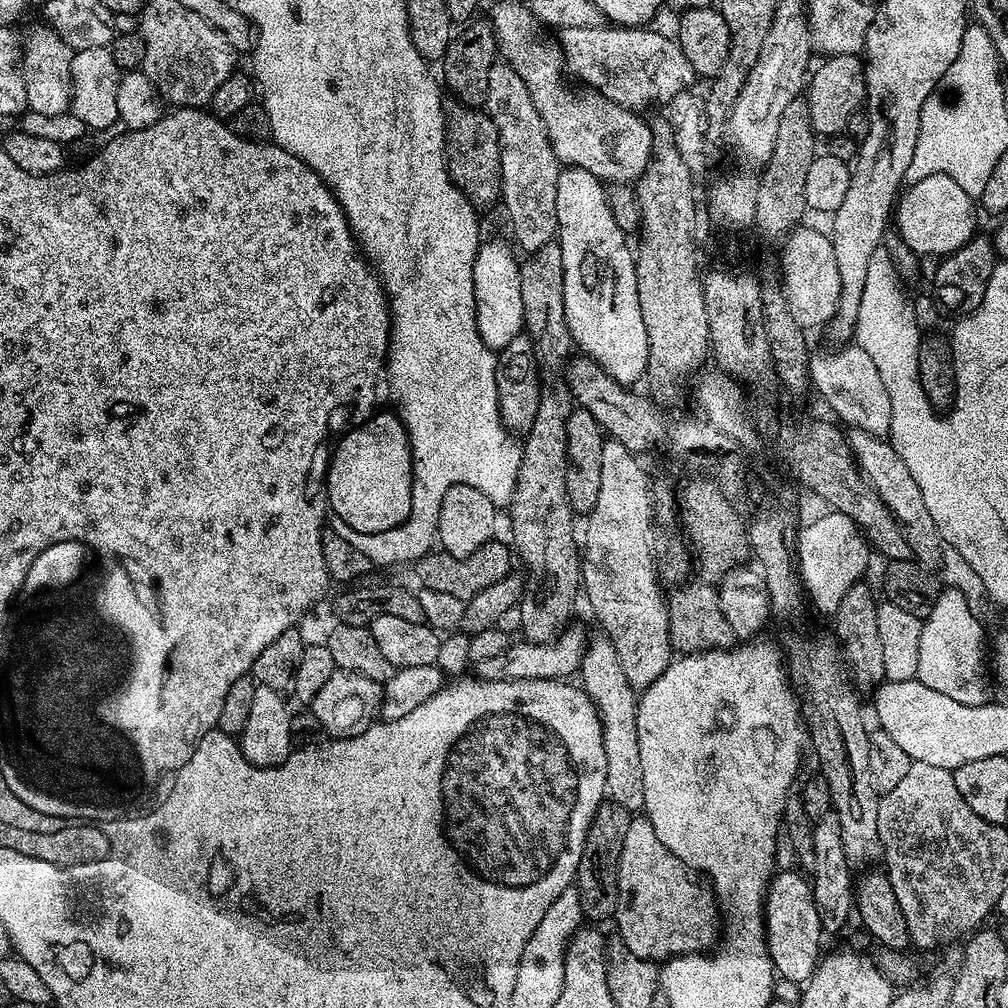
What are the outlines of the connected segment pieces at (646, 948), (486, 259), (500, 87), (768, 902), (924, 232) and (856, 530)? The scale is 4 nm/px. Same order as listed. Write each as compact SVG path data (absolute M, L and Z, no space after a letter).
M632 819L622 842L614 925L620 931L618 938L638 958L663 962L673 956L707 953L717 943L718 905L713 893L688 872L686 865L662 846L662 838L654 834L649 820Z
M485 239L474 262L474 302L478 334L482 334L482 342L486 342L486 346L493 350L510 346L513 338L518 338L524 332L521 261L516 260L517 253L513 252L500 240Z
M507 62L492 66L490 87L490 115L494 126L498 126L500 139L500 194L502 208L508 211L512 232L520 243L519 251L531 254L544 244L557 239L556 195L562 165L556 159L546 126L526 90L526 82Z
M777 871L764 902L764 930L768 933L768 949L775 975L792 984L803 986L814 974L816 965L822 959L820 936L822 929L816 904L812 901L812 886L802 880L799 871Z
M930 174L903 189L894 209L894 228L900 231L897 232L899 239L917 257L943 258L957 252L967 240L972 239L977 231L976 212L978 208L974 198L966 194L966 190L962 190L954 178L946 174Z
M828 510L825 516L812 520L799 529L796 537L796 558L798 571L804 591L816 603L820 612L835 614L842 594L850 586L861 583L864 571L868 568L870 545L861 532L861 528L846 514Z

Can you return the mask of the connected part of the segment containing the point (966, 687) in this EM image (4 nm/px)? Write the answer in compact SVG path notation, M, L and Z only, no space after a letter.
M944 588L937 595L934 606L923 617L920 626L920 637L918 638L918 666L916 667L916 679L921 680L930 690L938 690L938 694L946 694L946 698L954 698L954 702L962 702L962 706L982 706L993 699L992 692L988 689L988 680L990 684L990 664L984 661L984 628L980 625L975 614L972 613L973 605L964 599L964 596L958 590L953 588Z

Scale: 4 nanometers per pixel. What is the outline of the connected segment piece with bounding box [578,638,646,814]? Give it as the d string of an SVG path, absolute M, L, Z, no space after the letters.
M599 638L587 645L578 673L585 694L592 698L600 714L600 729L606 754L606 796L611 803L633 814L643 813L646 789L642 783L642 754L638 754L638 722L636 705L638 692L626 682L622 662L607 638Z

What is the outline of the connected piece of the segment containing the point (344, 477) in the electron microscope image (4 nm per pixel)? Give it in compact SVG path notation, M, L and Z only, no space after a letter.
M393 411L375 413L369 421L351 427L340 439L326 468L325 491L331 513L355 532L364 534L385 533L404 524L413 506L412 449L399 415Z

